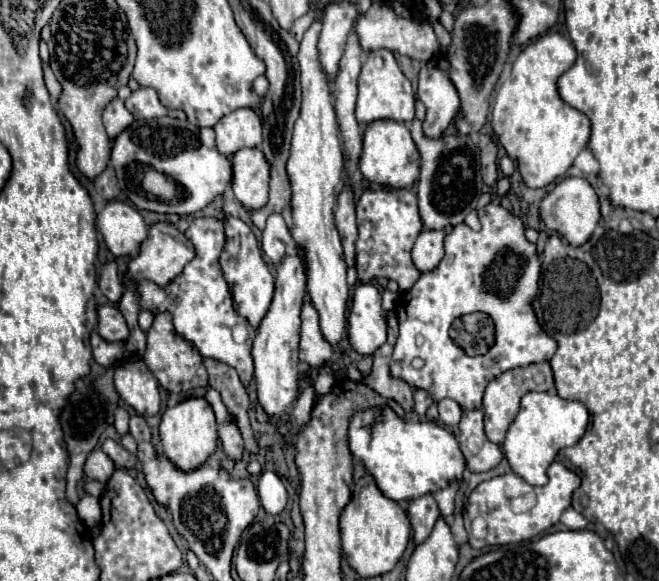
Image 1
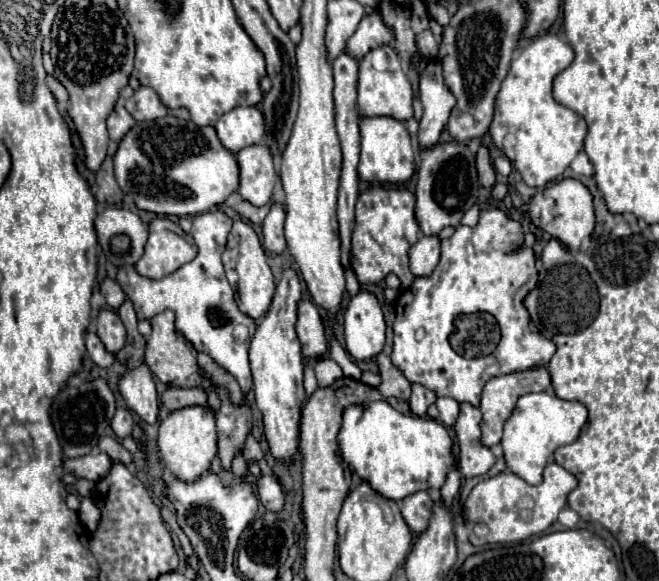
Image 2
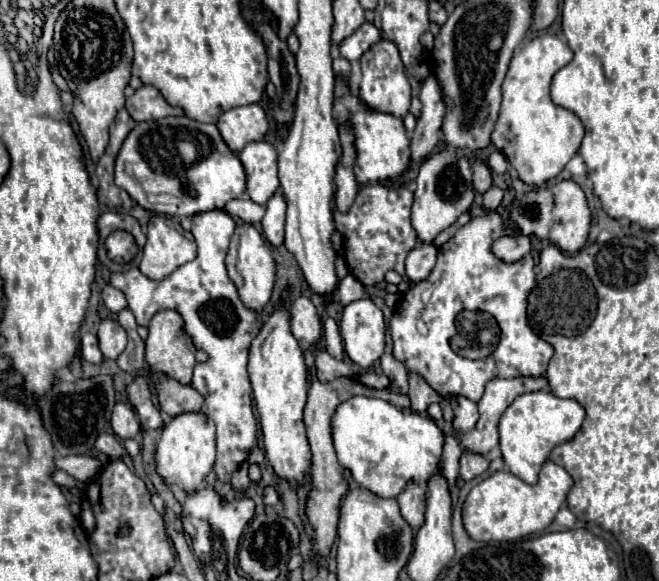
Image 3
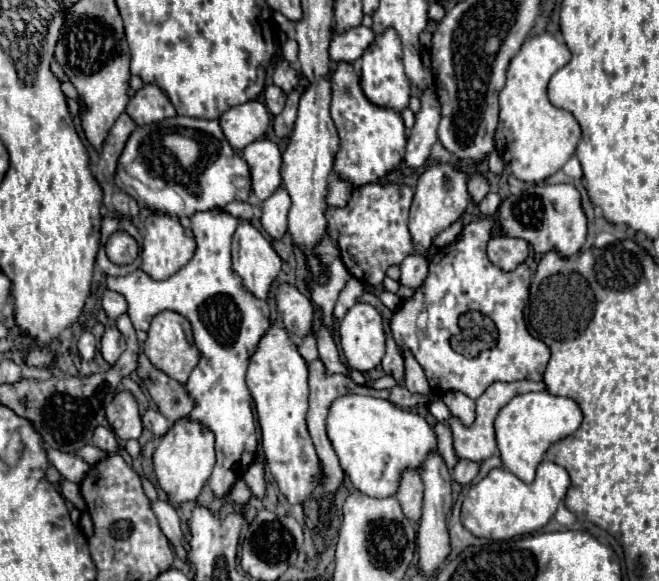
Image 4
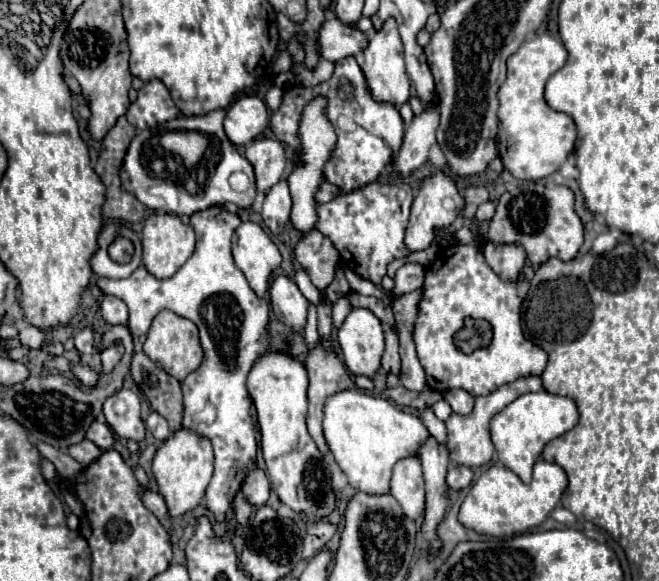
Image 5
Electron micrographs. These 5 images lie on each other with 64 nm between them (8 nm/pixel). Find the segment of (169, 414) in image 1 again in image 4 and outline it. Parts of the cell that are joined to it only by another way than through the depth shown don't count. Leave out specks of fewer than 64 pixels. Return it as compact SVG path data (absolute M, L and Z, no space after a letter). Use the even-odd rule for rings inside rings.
M188 418L178 420L166 436L160 438L160 444L154 452L154 472L160 488L166 492L172 508L180 508L184 502L196 500L204 484L208 482L214 468L214 436L210 430L202 428Z

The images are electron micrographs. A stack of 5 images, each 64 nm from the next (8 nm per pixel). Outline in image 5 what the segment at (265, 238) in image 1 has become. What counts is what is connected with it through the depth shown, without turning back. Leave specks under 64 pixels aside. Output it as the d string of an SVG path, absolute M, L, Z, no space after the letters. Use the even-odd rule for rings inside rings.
M282 178L278 184L274 184L268 192L266 192L266 200L264 200L264 208L262 208L262 218L266 222L266 226L278 234L282 232L284 224L290 218L290 208L292 208L292 196L290 196L290 188L286 178Z

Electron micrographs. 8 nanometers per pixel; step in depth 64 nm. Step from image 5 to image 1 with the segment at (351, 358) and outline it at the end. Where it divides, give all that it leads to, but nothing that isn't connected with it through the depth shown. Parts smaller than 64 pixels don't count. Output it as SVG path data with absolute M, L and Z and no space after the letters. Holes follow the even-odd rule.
M356 284L348 312L348 340L352 350L362 356L374 354L386 340L382 296L372 284Z

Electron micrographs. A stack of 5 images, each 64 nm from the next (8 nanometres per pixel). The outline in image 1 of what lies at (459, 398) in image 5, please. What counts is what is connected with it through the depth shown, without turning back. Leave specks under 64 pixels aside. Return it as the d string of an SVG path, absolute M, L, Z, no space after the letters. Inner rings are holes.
M466 410L458 424L458 442L468 472L488 472L502 460L500 446L492 444L484 434L482 418L482 410Z

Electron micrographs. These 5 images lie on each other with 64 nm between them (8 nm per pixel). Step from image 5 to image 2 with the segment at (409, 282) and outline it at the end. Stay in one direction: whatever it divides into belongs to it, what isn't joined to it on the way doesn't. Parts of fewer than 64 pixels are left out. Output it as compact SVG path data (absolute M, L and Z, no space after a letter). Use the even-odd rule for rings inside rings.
M422 236L412 248L410 248L410 272L420 276L430 276L440 260L440 240L438 236Z

